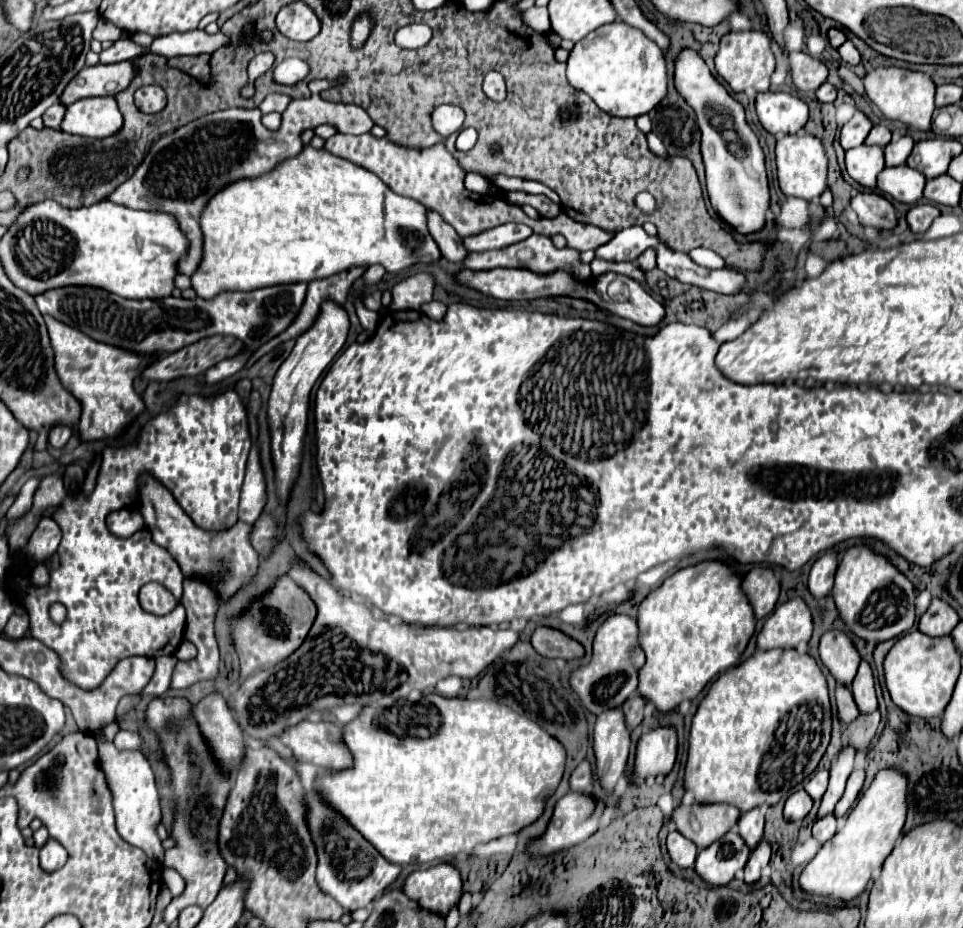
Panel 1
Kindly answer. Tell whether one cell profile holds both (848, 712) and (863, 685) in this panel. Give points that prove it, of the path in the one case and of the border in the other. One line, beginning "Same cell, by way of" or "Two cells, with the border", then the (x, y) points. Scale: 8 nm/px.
Two cells, with the border (851, 685), (854, 700), (856, 701), (856, 704), (858, 705), (859, 711), (861, 713)

